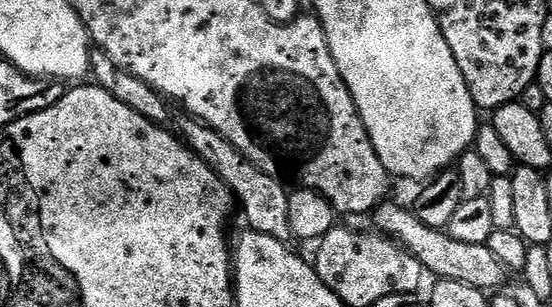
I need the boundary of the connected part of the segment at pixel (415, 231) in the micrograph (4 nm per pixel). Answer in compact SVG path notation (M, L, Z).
M383 201L374 208L373 226L381 234L408 248L409 252L422 263L423 268L429 274L430 272L434 274L435 278L463 281L474 288L494 291L498 289L496 287L501 285L505 277L508 277L506 268L500 265L485 244L473 245L456 241L443 230L424 225L409 208L404 209L400 204L390 202Z

